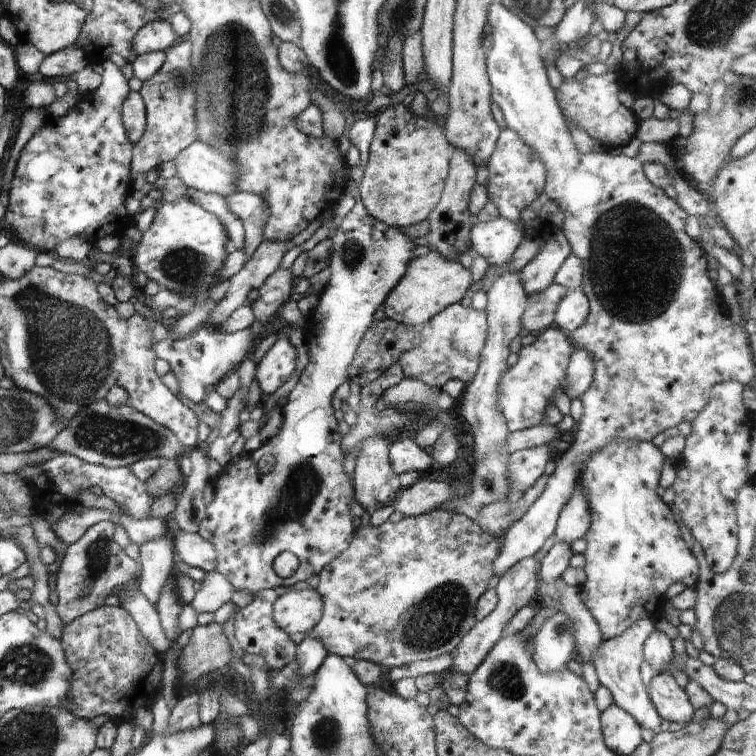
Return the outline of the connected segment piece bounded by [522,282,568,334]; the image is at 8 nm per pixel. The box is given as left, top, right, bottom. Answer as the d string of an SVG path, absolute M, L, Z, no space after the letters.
M556 283L549 284L541 293L528 296L528 304L522 315L524 329L538 334L554 322L558 303L568 294L568 290Z

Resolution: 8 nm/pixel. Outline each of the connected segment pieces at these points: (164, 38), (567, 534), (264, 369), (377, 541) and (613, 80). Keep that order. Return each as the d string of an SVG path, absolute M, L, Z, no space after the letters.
M148 21L134 35L133 49L138 55L167 51L177 38L172 25L166 21Z
M580 483L566 503L557 520L555 540L571 545L575 540L584 539L591 525L591 514L587 498Z
M282 337L264 354L255 372L255 380L264 394L274 394L289 380L296 368L295 350L288 338Z
M446 507L434 509L432 512L415 517L404 516L399 522L386 521L380 526L372 526L370 523L365 527L357 525L350 546L344 549L332 562L329 562L320 572L320 581L317 591L322 597L323 607L321 619L318 624L306 636L321 638L329 653L341 657L351 657L355 661L367 660L386 668L394 669L409 665L414 661L432 660L452 652L460 644L462 637L477 623L475 610L480 596L484 594L488 582L494 578L497 572L493 565L497 563L501 553L501 541L493 537L488 531L478 526L461 512L453 511Z
M615 72L599 76L588 75L581 82L576 78L563 81L556 93L556 100L568 122L577 124L593 140L600 140L602 145L620 148L635 138L639 125L639 120L632 109L625 108L618 100L620 90Z

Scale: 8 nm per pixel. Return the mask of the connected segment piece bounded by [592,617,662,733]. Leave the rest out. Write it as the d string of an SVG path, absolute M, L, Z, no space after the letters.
M650 617L635 622L635 625L632 625L630 629L626 629L618 637L606 639L602 643L599 652L592 656L592 664L597 672L600 684L606 686L612 693L613 703L617 704L628 714L631 714L641 727L650 728L650 730L659 733L661 731L660 726L662 726L661 716L654 708L646 686L642 683L640 677L640 664L643 661L643 644L654 629L654 619Z

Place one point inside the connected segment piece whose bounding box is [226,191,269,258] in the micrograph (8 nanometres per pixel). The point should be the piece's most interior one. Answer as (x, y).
(251, 208)

